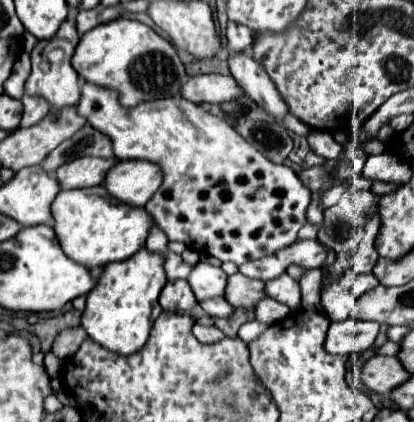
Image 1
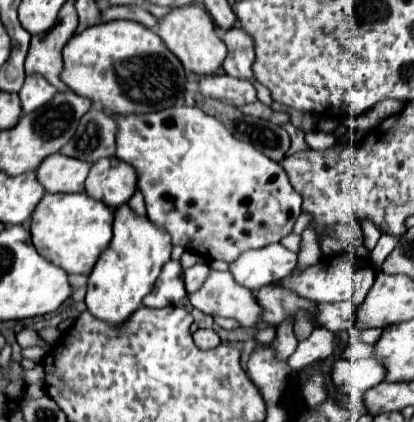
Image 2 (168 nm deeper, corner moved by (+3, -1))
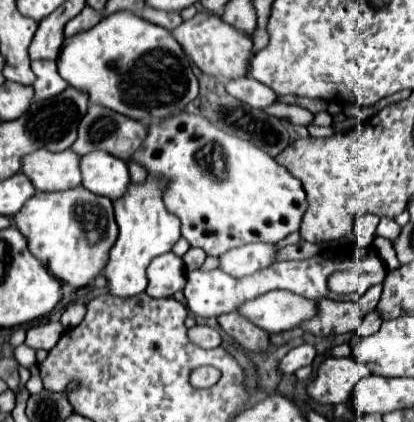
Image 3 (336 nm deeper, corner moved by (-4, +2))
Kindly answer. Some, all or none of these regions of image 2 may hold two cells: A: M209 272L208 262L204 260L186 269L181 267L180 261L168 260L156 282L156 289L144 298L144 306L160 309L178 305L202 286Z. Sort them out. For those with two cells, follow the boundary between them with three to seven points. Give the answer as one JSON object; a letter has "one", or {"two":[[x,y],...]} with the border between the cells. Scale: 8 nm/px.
{"A":{"two":[[184,269],[183,282],[187,296]]}}

